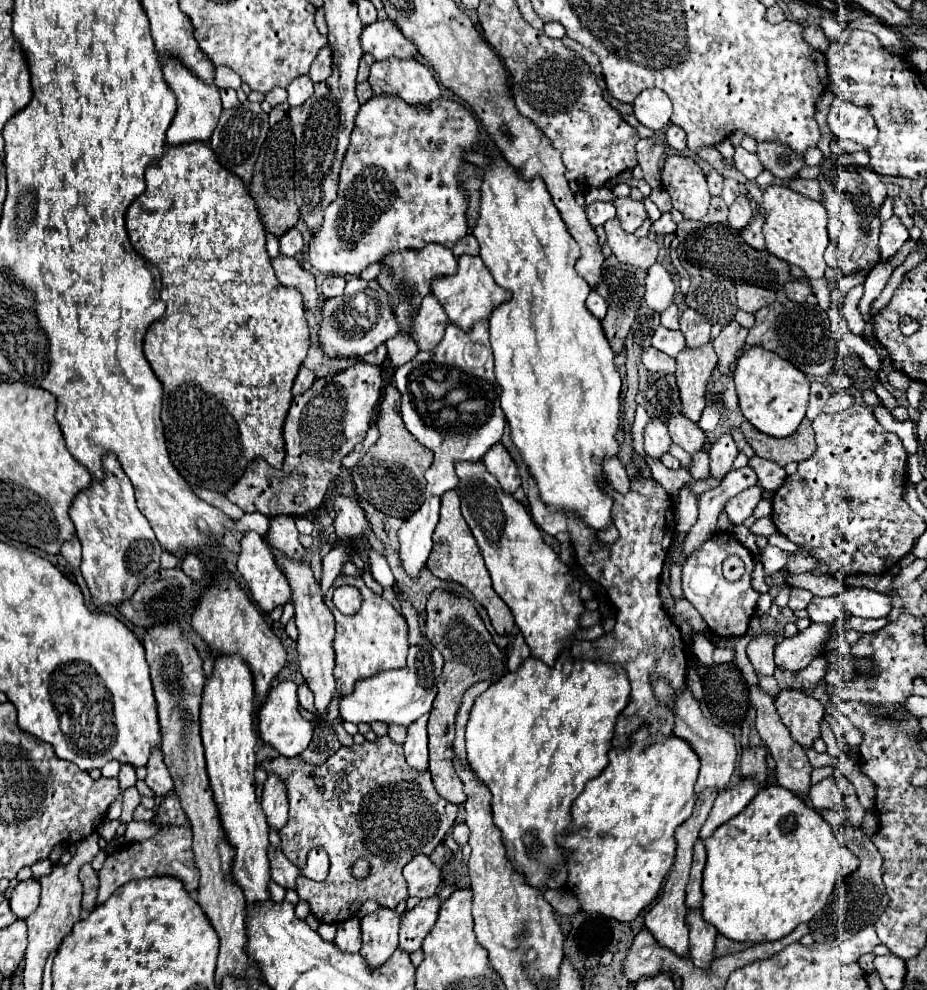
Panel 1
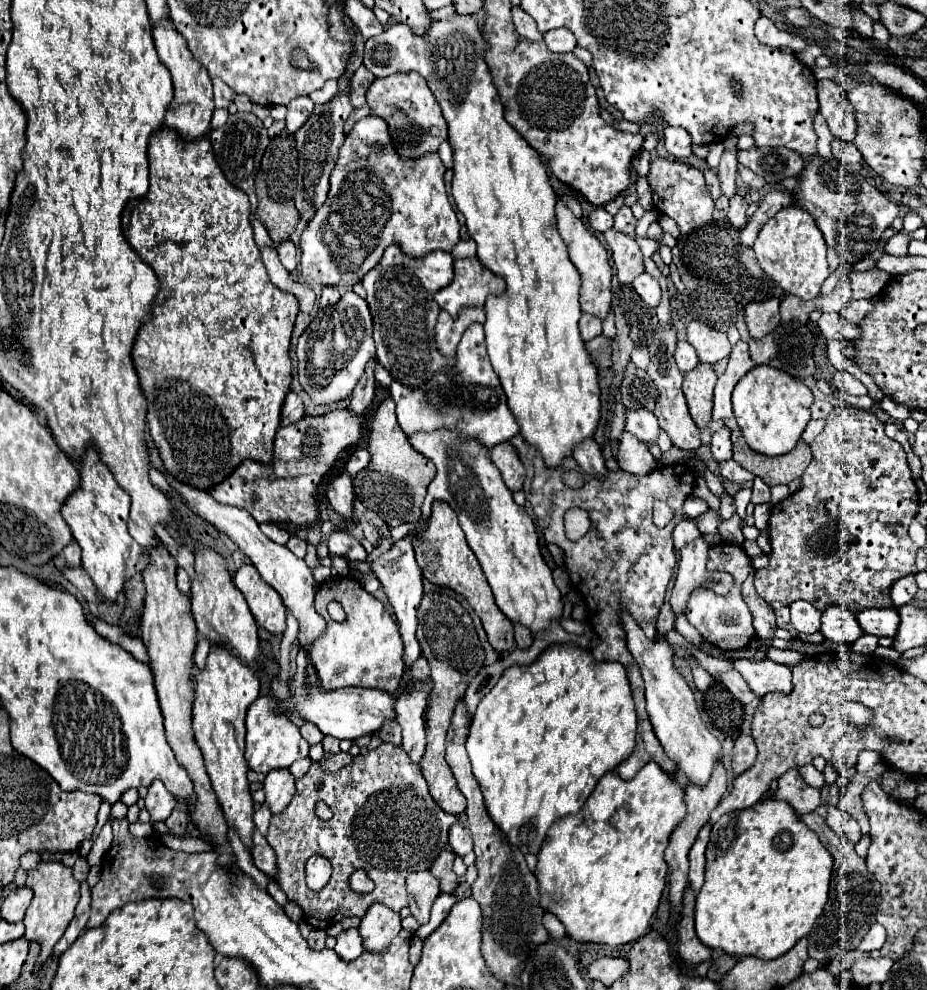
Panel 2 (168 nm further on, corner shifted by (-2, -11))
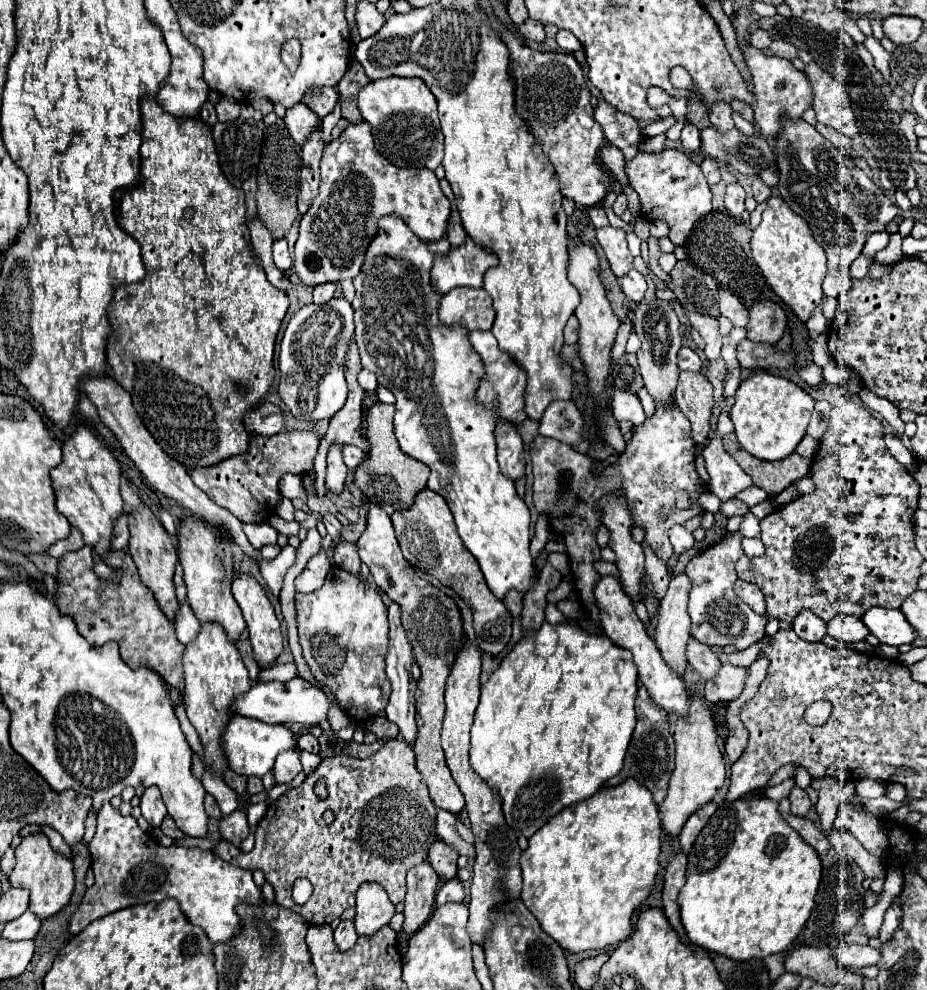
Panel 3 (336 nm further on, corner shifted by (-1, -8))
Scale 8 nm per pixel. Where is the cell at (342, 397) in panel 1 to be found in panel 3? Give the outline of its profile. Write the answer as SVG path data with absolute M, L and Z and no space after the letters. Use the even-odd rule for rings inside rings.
M314 428L308 430L290 430L280 432L270 438L256 436L250 440L250 448L246 454L232 456L210 468L192 468L188 470L194 484L208 494L218 506L228 508L234 516L244 522L266 522L274 512L278 502L282 500L278 482L286 472L306 474L314 470L314 458L320 446L320 434Z

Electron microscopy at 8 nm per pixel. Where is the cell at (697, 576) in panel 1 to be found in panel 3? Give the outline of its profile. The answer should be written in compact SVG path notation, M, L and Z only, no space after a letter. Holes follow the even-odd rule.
M728 532L724 540L694 556L686 566L686 574L694 582L688 602L688 612L692 618L692 636L708 646L734 644L736 648L744 650L764 636L764 626L768 622L766 616L756 614L734 592L734 582L738 580L736 562L742 558L742 554L742 534Z

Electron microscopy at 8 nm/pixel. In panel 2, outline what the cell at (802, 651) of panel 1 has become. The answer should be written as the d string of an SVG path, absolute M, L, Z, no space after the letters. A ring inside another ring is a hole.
M737 659L733 661L733 667L741 673L741 677L747 681L749 689L757 695L763 697L765 693L771 691L791 691L791 669L787 665L777 665L771 663L769 659L761 661L749 661L749 659Z

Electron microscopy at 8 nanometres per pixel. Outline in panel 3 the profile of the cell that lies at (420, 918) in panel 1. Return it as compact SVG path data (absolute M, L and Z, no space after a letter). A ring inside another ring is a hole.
M458 878L444 882L442 888L436 894L436 906L442 906L446 902L464 902L464 890Z

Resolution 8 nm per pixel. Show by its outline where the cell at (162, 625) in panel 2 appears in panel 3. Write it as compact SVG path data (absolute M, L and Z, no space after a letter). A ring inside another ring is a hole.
M142 506L140 512L132 512L128 516L130 516L130 544L128 544L128 548L130 548L130 554L132 554L134 562L136 562L136 566L138 566L142 584L152 590L160 610L174 624L174 618L176 618L176 612L178 612L178 600L176 600L174 584L172 584L174 566L178 564L176 546L172 546L172 540L166 534L166 530L162 528L160 520L146 506Z

